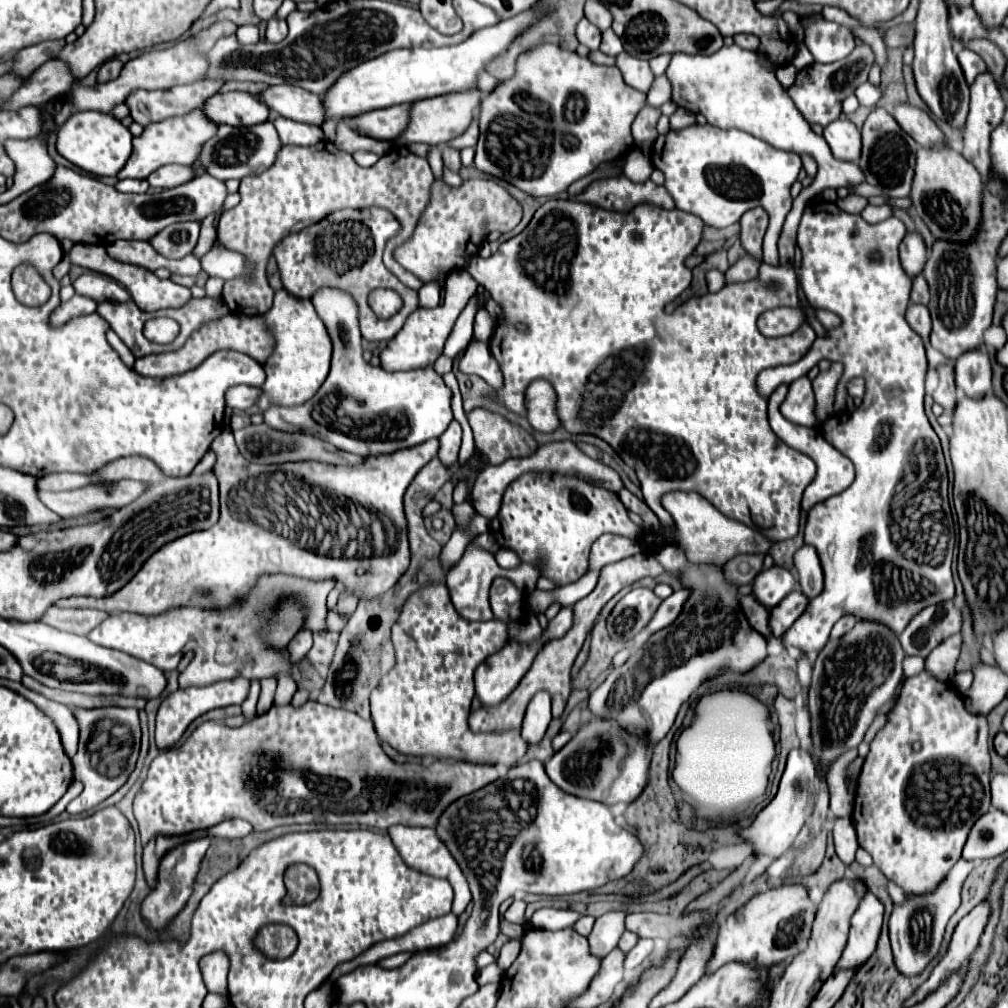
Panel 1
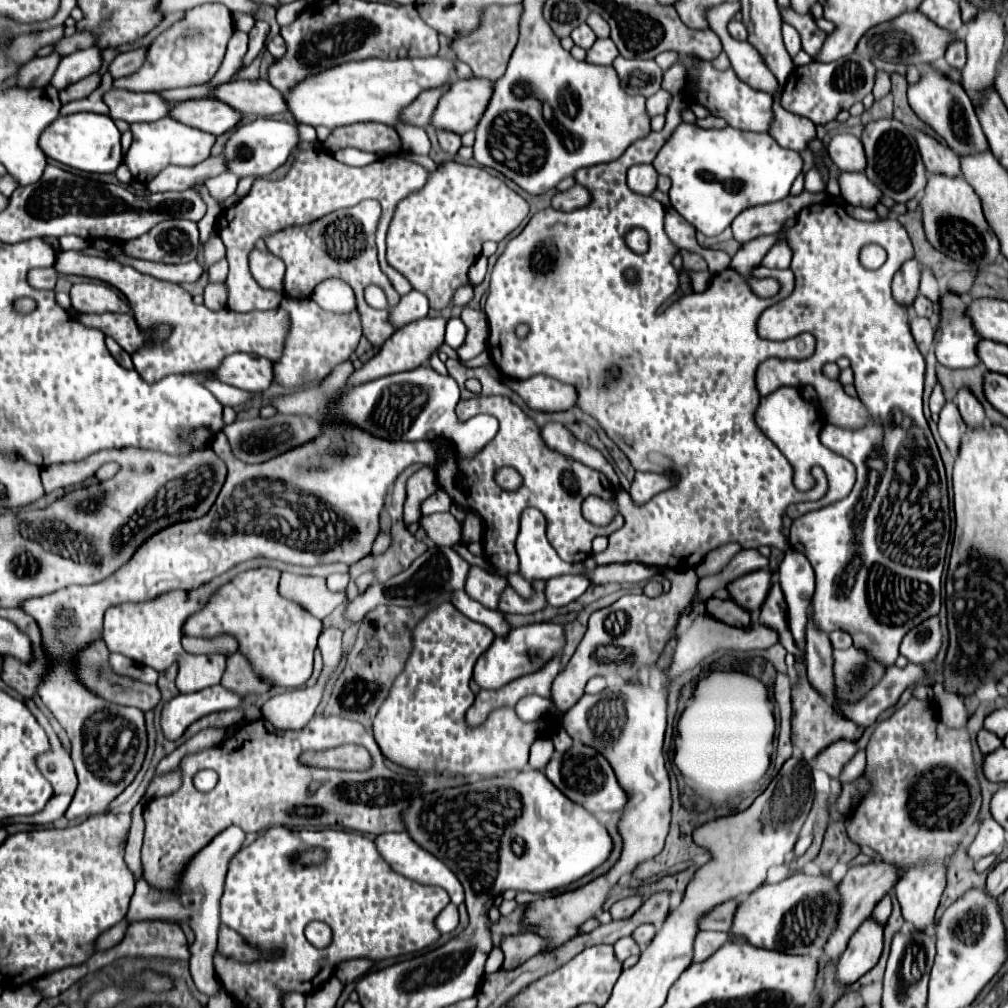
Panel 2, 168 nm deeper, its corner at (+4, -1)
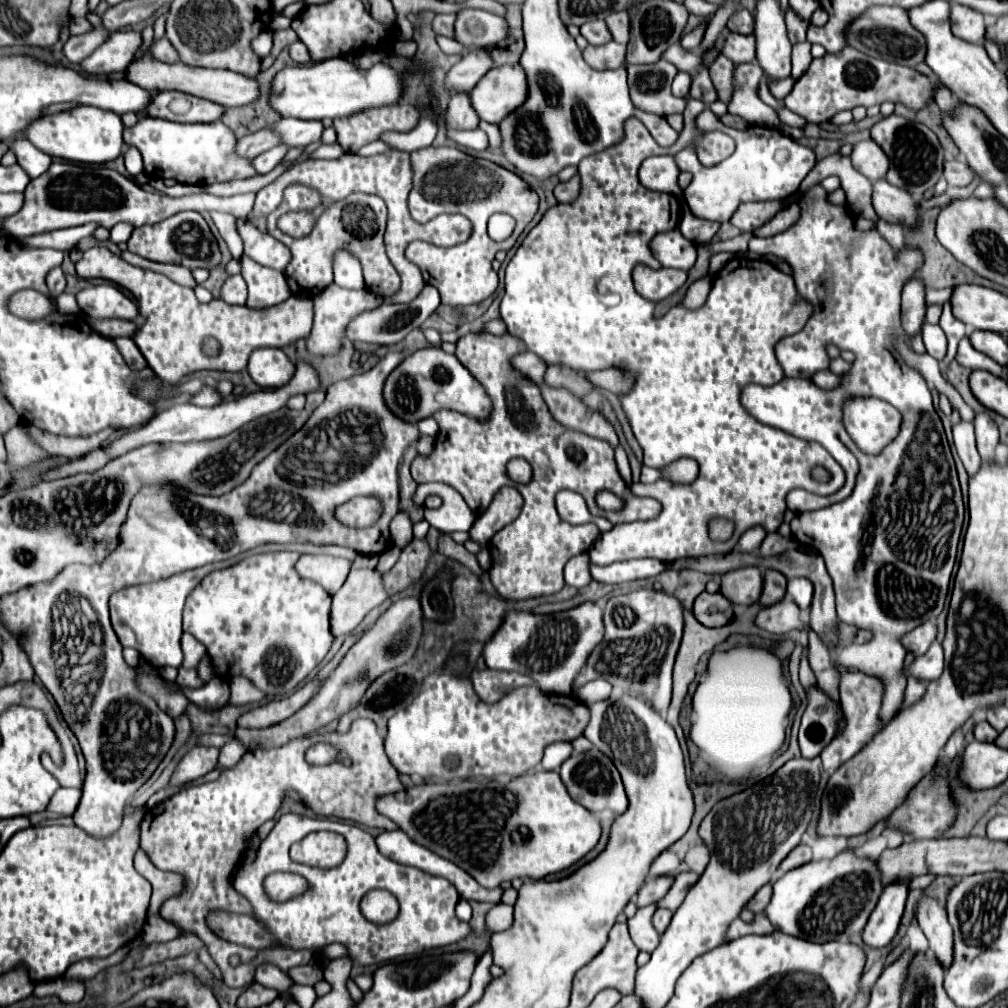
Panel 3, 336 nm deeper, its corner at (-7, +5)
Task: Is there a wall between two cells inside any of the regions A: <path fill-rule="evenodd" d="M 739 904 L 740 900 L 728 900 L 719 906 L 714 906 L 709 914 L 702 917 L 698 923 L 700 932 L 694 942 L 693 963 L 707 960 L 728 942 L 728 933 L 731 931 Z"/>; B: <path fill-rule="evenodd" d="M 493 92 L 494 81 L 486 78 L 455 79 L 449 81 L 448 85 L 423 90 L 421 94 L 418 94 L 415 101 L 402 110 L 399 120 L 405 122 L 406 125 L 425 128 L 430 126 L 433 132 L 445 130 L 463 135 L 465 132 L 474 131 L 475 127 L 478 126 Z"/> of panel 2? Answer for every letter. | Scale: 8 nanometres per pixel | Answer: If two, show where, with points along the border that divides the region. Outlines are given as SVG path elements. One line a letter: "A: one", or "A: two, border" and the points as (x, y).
A: two, border (700, 931), (711, 929), (727, 933)
B: two, border (452, 81), (449, 88), (439, 98), (436, 108), (429, 119), (430, 125)

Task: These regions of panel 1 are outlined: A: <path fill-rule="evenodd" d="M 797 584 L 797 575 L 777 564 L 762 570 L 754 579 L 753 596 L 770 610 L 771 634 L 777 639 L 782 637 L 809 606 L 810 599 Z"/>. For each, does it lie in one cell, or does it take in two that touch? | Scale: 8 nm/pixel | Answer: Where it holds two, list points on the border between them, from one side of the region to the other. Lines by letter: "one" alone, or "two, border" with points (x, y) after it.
A: two, border (797, 585), (775, 606), (769, 609)

